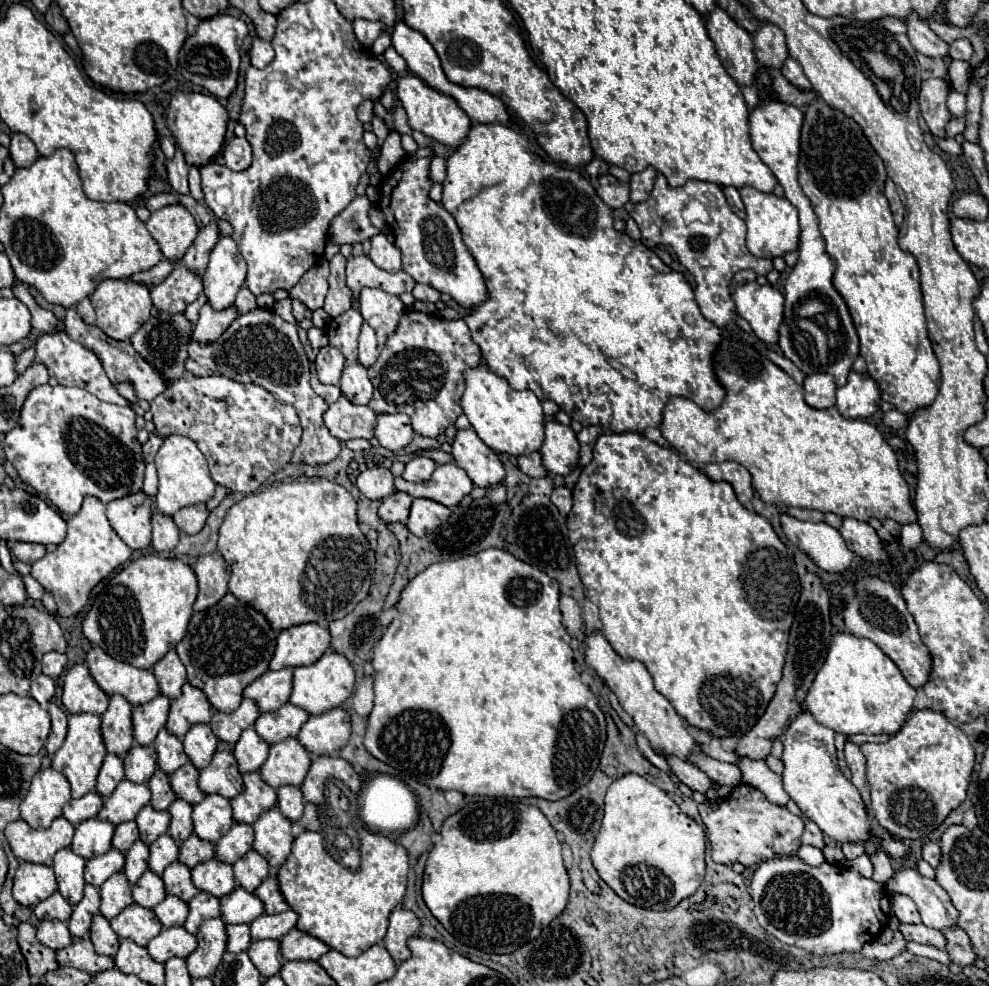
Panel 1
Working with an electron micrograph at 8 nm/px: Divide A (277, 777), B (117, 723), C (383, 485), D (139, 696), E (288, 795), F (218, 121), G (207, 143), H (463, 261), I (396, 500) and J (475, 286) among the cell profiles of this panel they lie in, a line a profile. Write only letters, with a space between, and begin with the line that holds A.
A
B
C
D
E
F G
H J
I

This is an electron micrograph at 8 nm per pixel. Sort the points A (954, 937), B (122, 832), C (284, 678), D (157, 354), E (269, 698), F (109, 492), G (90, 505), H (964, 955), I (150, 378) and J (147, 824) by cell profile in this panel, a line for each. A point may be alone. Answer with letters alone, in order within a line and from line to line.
A H
B
C E
D
F
G
I
J

